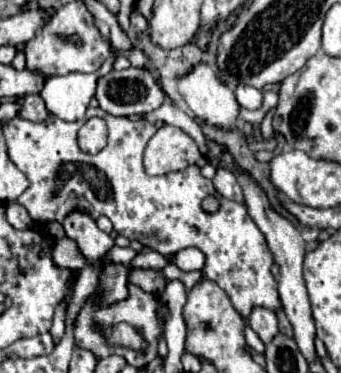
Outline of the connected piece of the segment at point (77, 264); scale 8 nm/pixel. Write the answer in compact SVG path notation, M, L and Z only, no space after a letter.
M63 237L61 241L57 241L53 245L53 251L51 251L51 259L55 261L57 267L61 269L71 269L71 271L79 271L87 265L85 257L79 253L75 241L71 241L69 237Z

